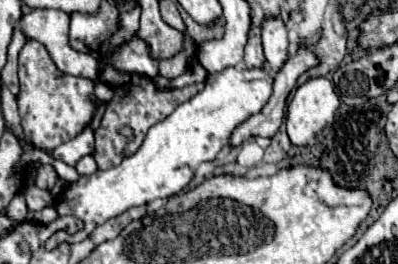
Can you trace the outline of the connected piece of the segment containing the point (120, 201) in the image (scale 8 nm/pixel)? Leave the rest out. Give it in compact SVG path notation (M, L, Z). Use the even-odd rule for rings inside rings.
M228 67L220 73L208 75L204 91L178 105L174 113L156 123L148 131L148 139L138 153L126 157L118 167L96 171L94 175L80 177L76 183L70 183L56 199L58 215L62 217L72 213L74 217L82 219L84 229L80 239L86 239L98 225L116 215L122 215L132 207L146 205L152 199L168 199L180 193L194 177L196 167L204 161L214 161L218 151L228 145L234 127L238 127L246 117L258 113L266 105L272 95L272 83L274 77L264 67Z

